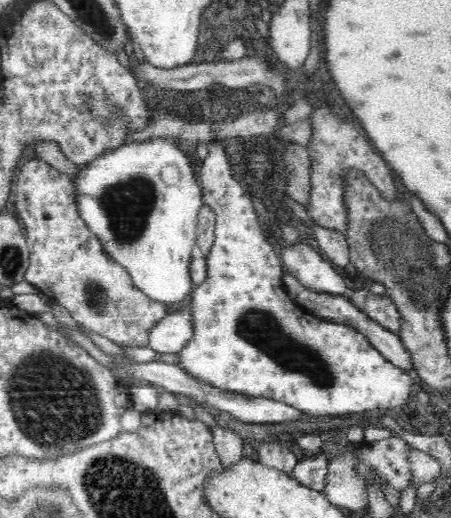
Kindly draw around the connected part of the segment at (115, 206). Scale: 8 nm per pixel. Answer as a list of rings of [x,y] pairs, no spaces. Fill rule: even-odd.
[[[153,136],[153,139],[125,143],[119,150],[105,154],[87,168],[77,166],[79,173],[72,181],[79,194],[79,197],[75,195],[75,199],[81,220],[103,240],[105,254],[109,254],[117,263],[127,268],[132,275],[133,284],[145,295],[171,305],[183,301],[195,289],[189,265],[196,252],[197,217],[205,204],[201,186],[195,181],[191,161],[173,143],[163,141],[165,138]]]

